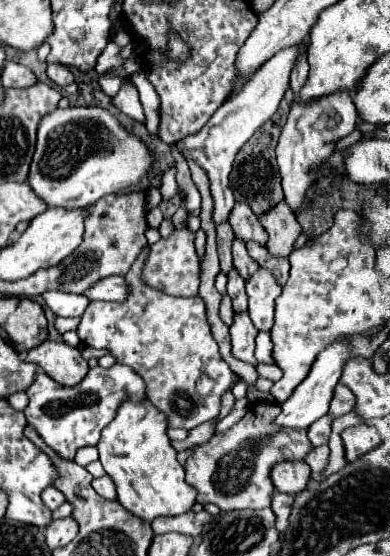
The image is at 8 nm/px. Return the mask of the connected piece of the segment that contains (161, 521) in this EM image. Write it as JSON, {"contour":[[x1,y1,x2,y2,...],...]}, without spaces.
{"contour":[[190,511,190,513,182,513,182,517,158,517,158,521,152,521,152,529,154,529,154,535,176,531,176,533,198,537,206,521,212,521,210,513]]}

